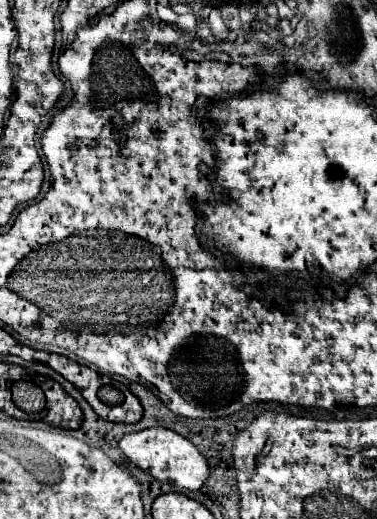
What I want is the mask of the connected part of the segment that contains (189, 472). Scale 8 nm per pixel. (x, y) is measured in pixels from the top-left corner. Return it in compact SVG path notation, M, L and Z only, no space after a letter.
M148 427L138 433L128 433L118 441L118 447L138 469L162 483L174 483L180 489L196 491L208 479L208 463L202 453L188 439L170 429Z

